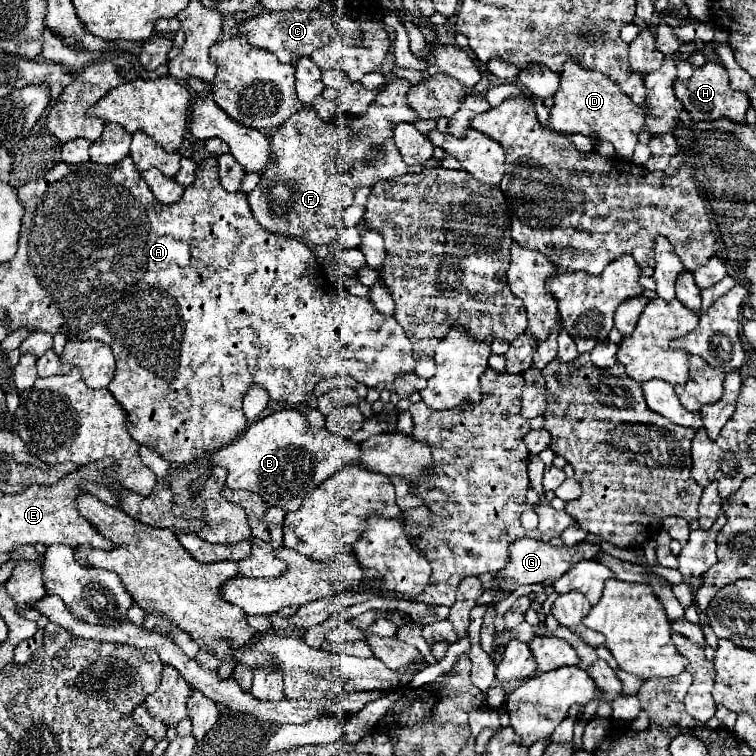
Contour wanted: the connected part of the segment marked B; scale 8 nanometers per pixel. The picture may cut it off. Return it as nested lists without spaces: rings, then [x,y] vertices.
[[[282,409],[252,423],[234,443],[220,447],[208,459],[228,471],[226,485],[230,489],[246,489],[260,495],[268,507],[294,511],[324,479],[344,465],[360,465],[360,447],[328,429],[316,429],[308,419],[294,411]]]

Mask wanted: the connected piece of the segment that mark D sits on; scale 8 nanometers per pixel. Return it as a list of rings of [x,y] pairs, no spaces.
[[[566,61],[560,73],[560,89],[554,95],[554,107],[550,109],[548,127],[562,135],[580,133],[596,141],[610,141],[616,147],[620,159],[630,161],[634,145],[638,141],[638,131],[644,125],[644,109],[640,109],[612,79],[600,71],[582,69],[574,61]]]

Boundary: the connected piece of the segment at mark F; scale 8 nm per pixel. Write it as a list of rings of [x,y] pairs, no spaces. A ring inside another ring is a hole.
[[[404,79],[392,81],[362,115],[325,122],[310,107],[292,115],[270,139],[274,163],[262,171],[260,183],[248,193],[256,221],[270,233],[288,235],[312,245],[330,245],[338,239],[340,225],[336,223],[342,209],[352,205],[356,189],[374,187],[382,179],[408,173],[393,135],[396,123],[416,121],[416,115],[404,107],[404,91],[408,87],[410,83]]]

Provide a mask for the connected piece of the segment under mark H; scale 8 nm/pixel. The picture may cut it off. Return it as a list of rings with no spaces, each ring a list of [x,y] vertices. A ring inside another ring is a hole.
[[[708,61],[706,65],[698,67],[688,81],[676,81],[674,93],[682,101],[684,109],[688,111],[692,121],[716,121],[716,119],[730,119],[732,123],[744,123],[746,111],[750,107],[750,99],[744,91],[734,91],[728,85],[728,73],[716,61]]]

